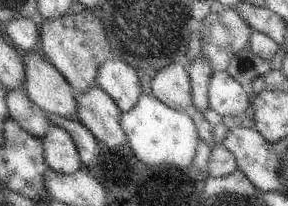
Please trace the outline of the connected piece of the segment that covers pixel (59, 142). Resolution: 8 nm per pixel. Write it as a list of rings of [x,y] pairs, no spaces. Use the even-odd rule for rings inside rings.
[[[50,125],[50,133],[43,138],[44,162],[49,169],[71,175],[83,169],[74,139],[66,129]]]

